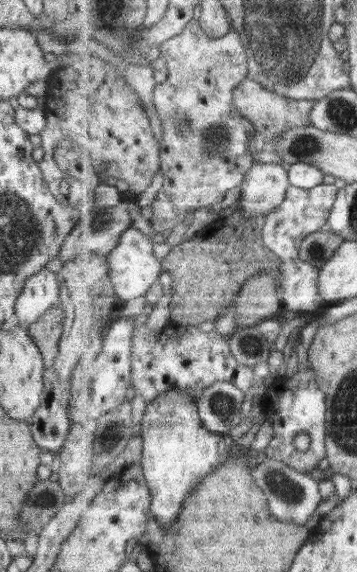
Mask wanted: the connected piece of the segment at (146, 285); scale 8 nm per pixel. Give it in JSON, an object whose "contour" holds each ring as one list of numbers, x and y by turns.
{"contour":[[132,227,123,234,120,245,109,254,112,279,124,302,140,298,140,296,146,297,146,294,152,290,152,286,160,281,160,276,167,270,165,260,156,255,156,244,146,232]]}

